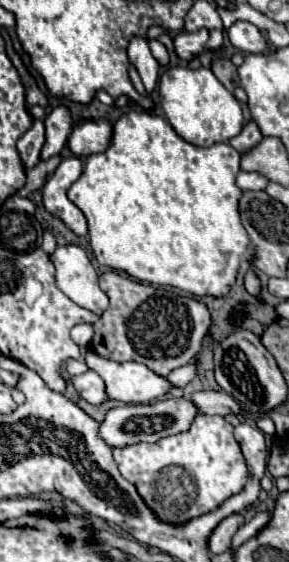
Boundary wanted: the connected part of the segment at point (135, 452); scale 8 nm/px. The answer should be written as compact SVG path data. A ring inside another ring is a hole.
M199 415L187 433L171 435L157 443L137 443L121 449L111 447L111 451L119 473L129 483L135 483L141 499L145 505L149 505L149 509L153 509L153 513L157 513L157 519L177 525L221 507L229 497L241 493L241 489L245 489L245 481L249 479L245 457L233 437L233 425L227 423L221 415Z

